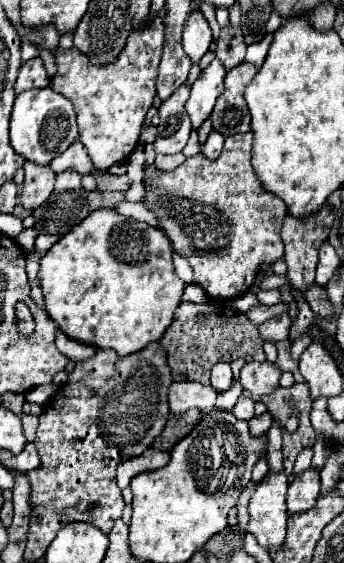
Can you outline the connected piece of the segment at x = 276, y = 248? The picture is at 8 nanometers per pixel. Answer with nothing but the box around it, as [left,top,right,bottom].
[143,131,287,299]

